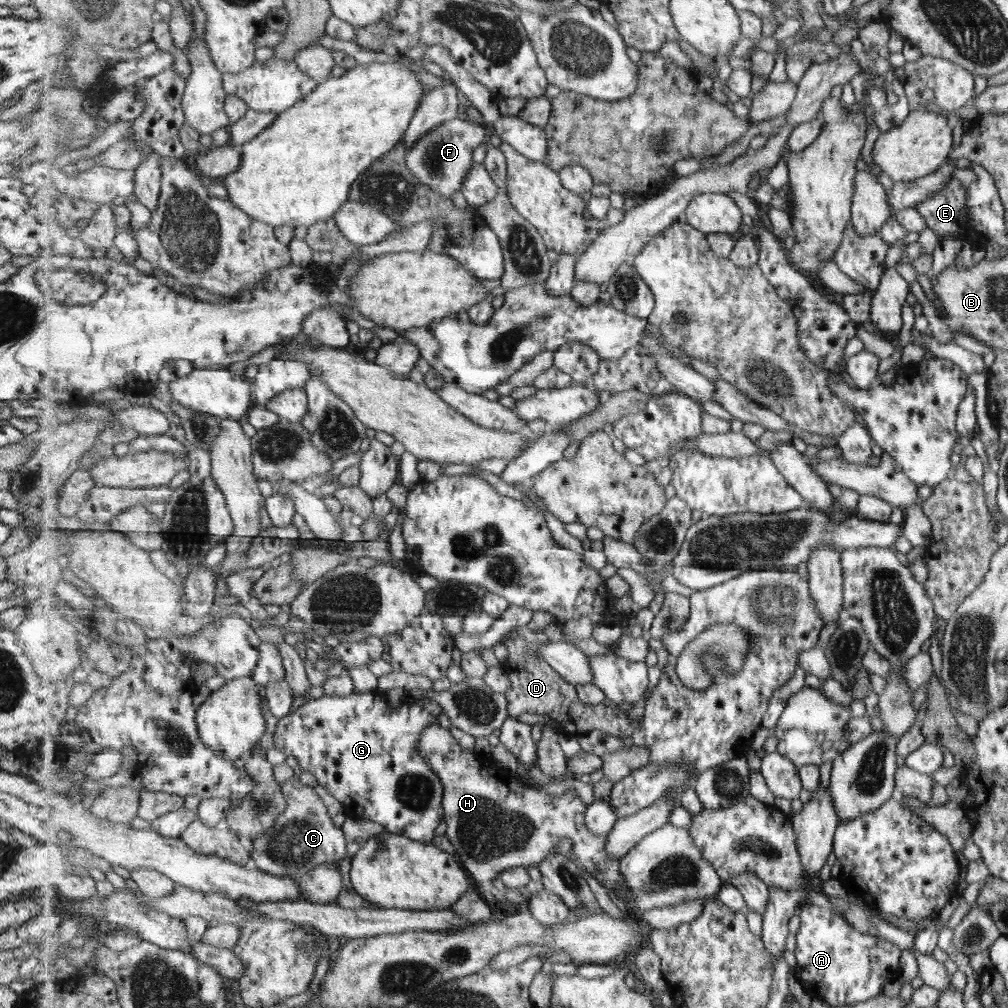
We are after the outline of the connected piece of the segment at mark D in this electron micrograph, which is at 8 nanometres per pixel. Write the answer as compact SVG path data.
M533 625L519 626L504 638L504 645L508 651L508 658L503 662L504 670L511 678L510 688L504 692L508 701L508 714L518 717L523 713L547 715L555 719L562 733L577 736L587 730L603 730L607 734L623 740L625 735L633 734L633 727L629 723L623 706L605 705L601 703L595 708L587 707L578 696L577 687L565 680L547 661L541 657L542 649L549 643L547 634L536 632Z

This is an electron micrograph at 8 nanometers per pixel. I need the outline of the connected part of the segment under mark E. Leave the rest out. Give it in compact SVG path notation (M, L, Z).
M949 177L943 189L937 189L915 208L925 228L935 233L939 241L955 238L963 247L965 242L975 243L980 238L975 235L970 209L966 206L966 188L955 178Z

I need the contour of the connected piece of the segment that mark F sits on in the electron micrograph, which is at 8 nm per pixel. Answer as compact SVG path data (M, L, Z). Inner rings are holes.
M460 116L420 138L420 142L406 153L406 166L423 184L450 198L453 192L462 192L463 183L473 168L473 152L487 140L489 133L490 127L484 123Z

